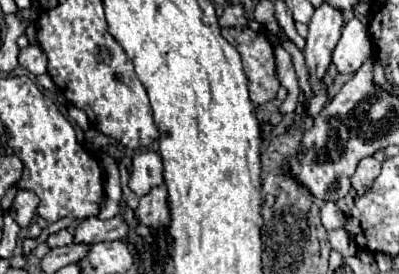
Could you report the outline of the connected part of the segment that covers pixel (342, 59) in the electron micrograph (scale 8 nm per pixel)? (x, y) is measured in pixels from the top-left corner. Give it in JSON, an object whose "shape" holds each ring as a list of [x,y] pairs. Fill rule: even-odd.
{"shape":[[[349,20],[343,28],[341,40],[333,50],[333,64],[339,74],[355,74],[371,54],[371,38],[367,28],[357,20]]]}

